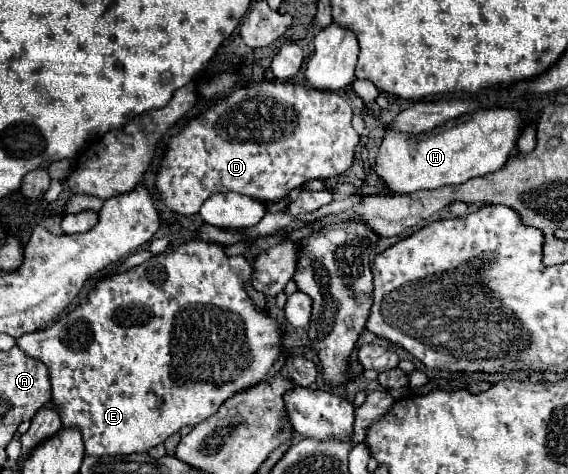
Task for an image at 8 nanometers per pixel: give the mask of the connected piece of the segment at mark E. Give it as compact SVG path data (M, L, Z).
M188 241L174 249L172 253L164 257L156 257L152 261L146 261L142 265L136 265L124 273L114 273L96 283L96 287L88 293L88 297L76 305L72 313L66 313L60 321L52 323L50 327L34 333L26 333L20 339L16 339L16 345L22 347L22 351L28 357L40 359L48 367L50 383L52 383L52 405L62 421L62 429L80 429L86 455L102 457L102 455L128 455L128 453L146 453L150 447L156 447L164 443L170 435L178 433L182 427L194 427L200 421L208 419L218 411L218 407L232 397L234 393L254 385L256 381L264 381L272 365L282 355L282 339L284 339L284 325L278 323L266 309L260 309L252 297L248 295L246 287L252 283L254 267L248 263L246 257L228 257L224 253L222 245L202 243L202 241Z

